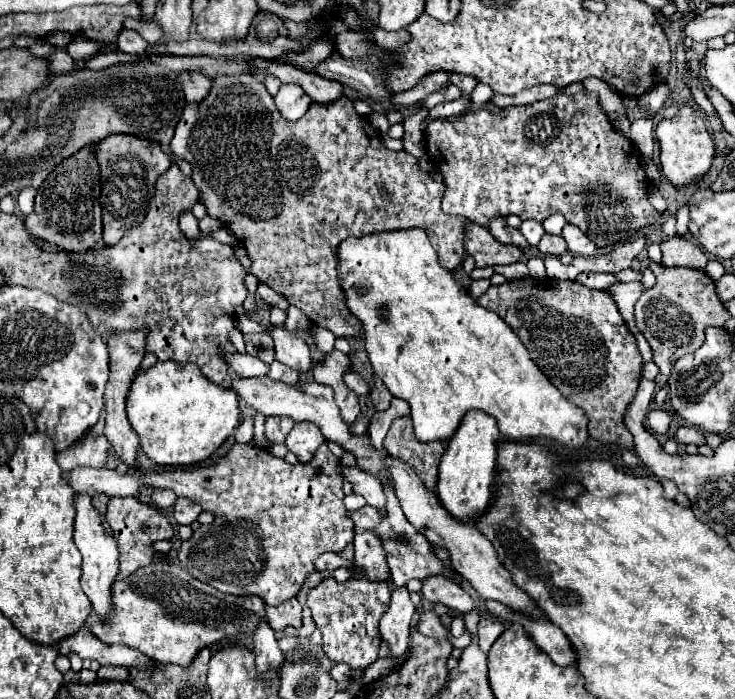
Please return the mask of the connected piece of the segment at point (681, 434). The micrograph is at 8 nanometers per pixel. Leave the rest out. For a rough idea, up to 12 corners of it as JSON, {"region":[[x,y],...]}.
{"region":[[681,426],[675,432],[675,440],[683,444],[705,444],[703,434]]}

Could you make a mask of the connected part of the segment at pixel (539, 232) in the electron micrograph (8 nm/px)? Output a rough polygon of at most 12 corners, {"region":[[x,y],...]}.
{"region":[[525,220],[519,230],[531,246],[545,234],[543,224]]}

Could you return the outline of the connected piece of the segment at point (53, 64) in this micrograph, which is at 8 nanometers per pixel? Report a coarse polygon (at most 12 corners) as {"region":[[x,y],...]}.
{"region":[[65,50],[49,56],[49,72],[65,74],[73,70],[75,60]]}

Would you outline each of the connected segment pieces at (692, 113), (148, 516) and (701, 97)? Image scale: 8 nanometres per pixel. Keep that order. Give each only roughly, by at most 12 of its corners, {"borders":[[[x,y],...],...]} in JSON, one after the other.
{"borders":[[[695,108],[655,126],[661,172],[689,186],[709,172],[713,138]],[[109,498],[119,578],[151,564],[173,528],[155,506]],[[697,86],[691,88],[694,101],[709,115],[714,113],[713,105]]]}

